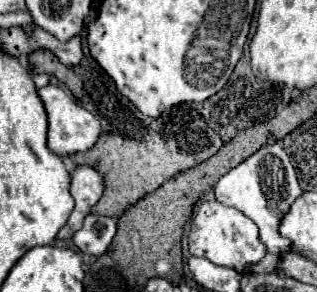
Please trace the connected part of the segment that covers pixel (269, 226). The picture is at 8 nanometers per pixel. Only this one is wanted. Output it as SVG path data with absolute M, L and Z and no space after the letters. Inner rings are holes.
M275 142L271 146L265 146L257 150L253 156L249 156L245 162L229 170L217 184L215 184L215 198L223 202L225 206L233 206L239 212L243 212L247 218L251 218L259 226L261 242L267 246L267 258L263 262L251 266L251 272L263 274L263 272L275 272L277 262L281 258L281 252L287 250L287 240L279 238L277 226L279 218L287 212L287 206L301 194L301 186L295 174L295 168L283 150L281 142Z

